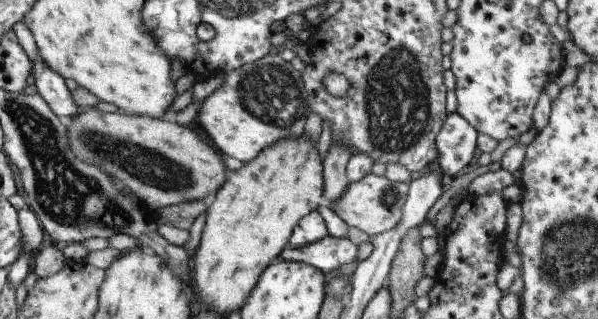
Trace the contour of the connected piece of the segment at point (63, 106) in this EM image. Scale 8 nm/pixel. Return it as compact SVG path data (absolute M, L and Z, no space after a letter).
M40 57L32 61L32 73L35 78L37 94L43 99L48 109L59 119L66 120L77 116L81 107L75 105L71 93L65 87L64 80L57 73L50 71Z

